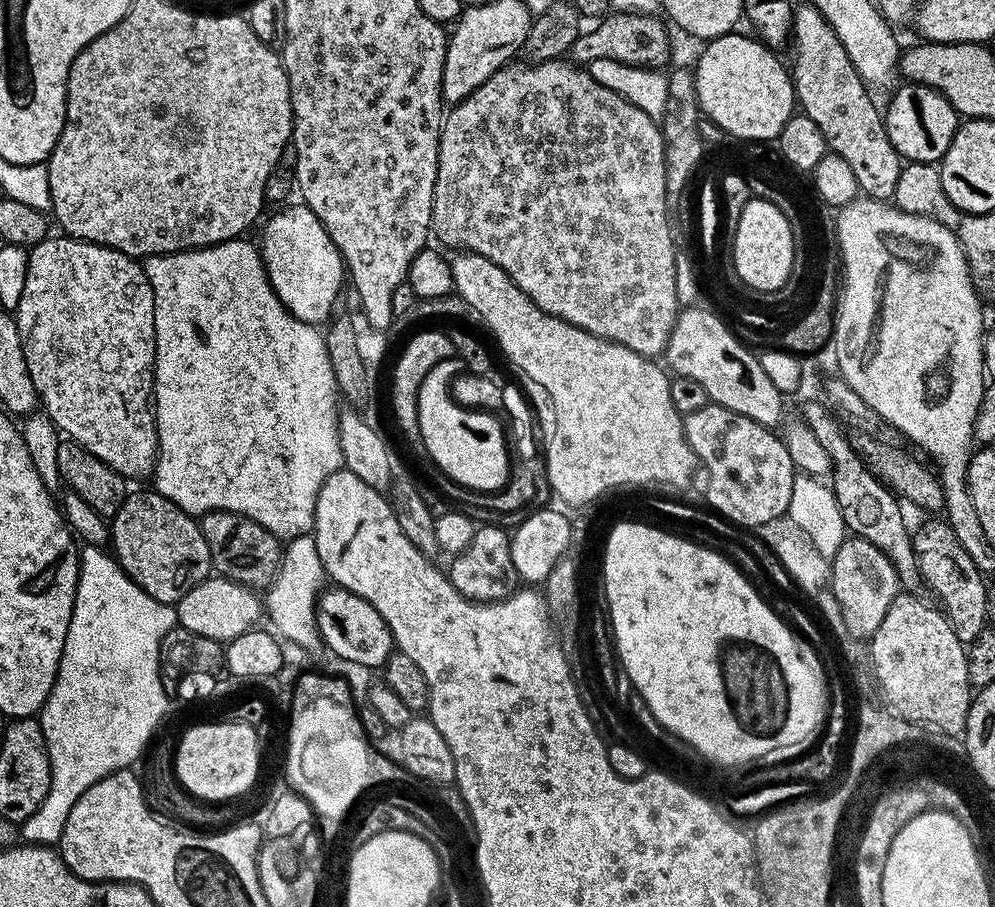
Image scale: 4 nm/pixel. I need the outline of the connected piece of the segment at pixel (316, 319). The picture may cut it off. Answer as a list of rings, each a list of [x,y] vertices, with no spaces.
[[[297,206],[297,208],[281,207],[268,221],[265,219],[264,237],[258,240],[260,256],[264,259],[264,269],[268,275],[270,286],[274,290],[274,294],[278,294],[278,298],[286,306],[286,310],[290,310],[290,314],[294,314],[294,318],[298,318],[307,324],[323,325],[325,321],[332,315],[332,307],[341,299],[340,287],[346,284],[346,269],[344,259],[340,257],[340,252],[334,246],[334,242],[330,238],[330,234],[326,234],[326,230],[322,226],[322,222],[318,222],[318,218],[308,208]]]

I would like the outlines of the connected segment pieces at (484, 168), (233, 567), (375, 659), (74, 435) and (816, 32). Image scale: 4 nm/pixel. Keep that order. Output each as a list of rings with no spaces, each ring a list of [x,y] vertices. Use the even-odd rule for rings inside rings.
[[[567,59],[559,60],[542,60],[539,62],[523,62],[524,64],[516,64],[517,62],[509,62],[504,67],[498,69],[490,78],[486,78],[486,82],[482,82],[482,86],[478,86],[478,90],[474,90],[474,94],[467,96],[461,104],[453,105],[447,109],[444,117],[444,126],[440,130],[440,145],[438,146],[438,178],[434,182],[434,202],[432,203],[432,230],[431,235],[436,236],[451,250],[463,250],[473,252],[474,254],[482,254],[482,258],[490,258],[490,262],[494,262],[494,266],[498,266],[502,270],[506,270],[506,274],[511,280],[520,287],[526,295],[532,299],[534,306],[538,306],[546,314],[562,318],[566,322],[570,322],[574,326],[578,326],[582,330],[586,330],[590,334],[594,334],[603,340],[613,340],[615,344],[626,346],[630,350],[634,350],[639,356],[656,358],[663,353],[664,347],[668,345],[668,339],[672,333],[672,327],[676,325],[678,315],[677,286],[676,286],[676,246],[671,238],[671,228],[668,225],[666,212],[666,166],[664,165],[664,140],[661,132],[661,125],[657,123],[653,117],[648,116],[642,110],[638,110],[638,106],[634,106],[626,98],[622,98],[614,90],[610,90],[606,86],[602,86],[602,82],[598,82],[592,77],[591,71],[575,68],[572,64],[567,64]]]
[[[206,512],[199,517],[198,523],[202,534],[206,538],[206,546],[210,546],[210,558],[212,559],[213,569],[221,577],[243,584],[245,587],[253,590],[268,588],[280,566],[282,544],[277,536],[270,534],[270,530],[258,526],[258,522],[233,512]]]
[[[339,586],[329,587],[319,595],[316,603],[316,618],[323,647],[346,663],[357,664],[360,668],[380,670],[392,656],[394,645],[390,626],[386,618],[382,618],[382,614],[378,614],[378,610],[374,610],[374,606],[366,602],[366,598]]]
[[[63,234],[49,236],[29,249],[26,279],[23,282],[22,294],[14,310],[19,342],[22,343],[22,354],[26,358],[26,370],[30,370],[30,382],[34,382],[43,415],[47,416],[57,429],[69,441],[80,444],[94,457],[106,462],[106,466],[125,478],[131,476],[153,475],[156,466],[158,445],[156,442],[156,413],[154,411],[154,381],[156,378],[156,323],[154,322],[154,290],[144,273],[143,263],[139,259],[122,254],[113,248],[101,244],[86,243]]]
[[[804,2],[792,13],[791,39],[794,44],[796,40],[796,57],[792,64],[790,60],[790,75],[799,107],[804,107],[803,115],[809,116],[818,130],[822,130],[828,151],[848,163],[867,199],[891,201],[894,186],[898,186],[902,157],[894,150],[881,109],[876,109],[873,93],[858,70],[854,70],[842,42],[838,42],[838,34],[834,34],[830,22],[822,18],[817,8]]]

